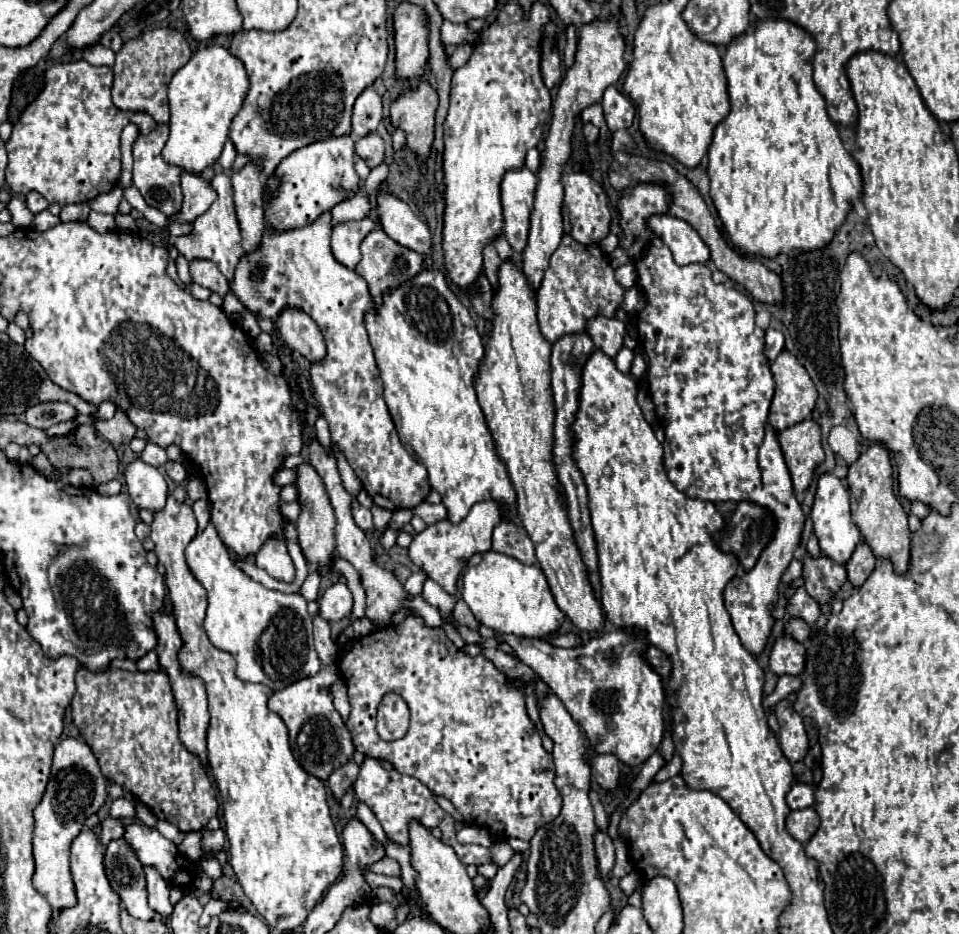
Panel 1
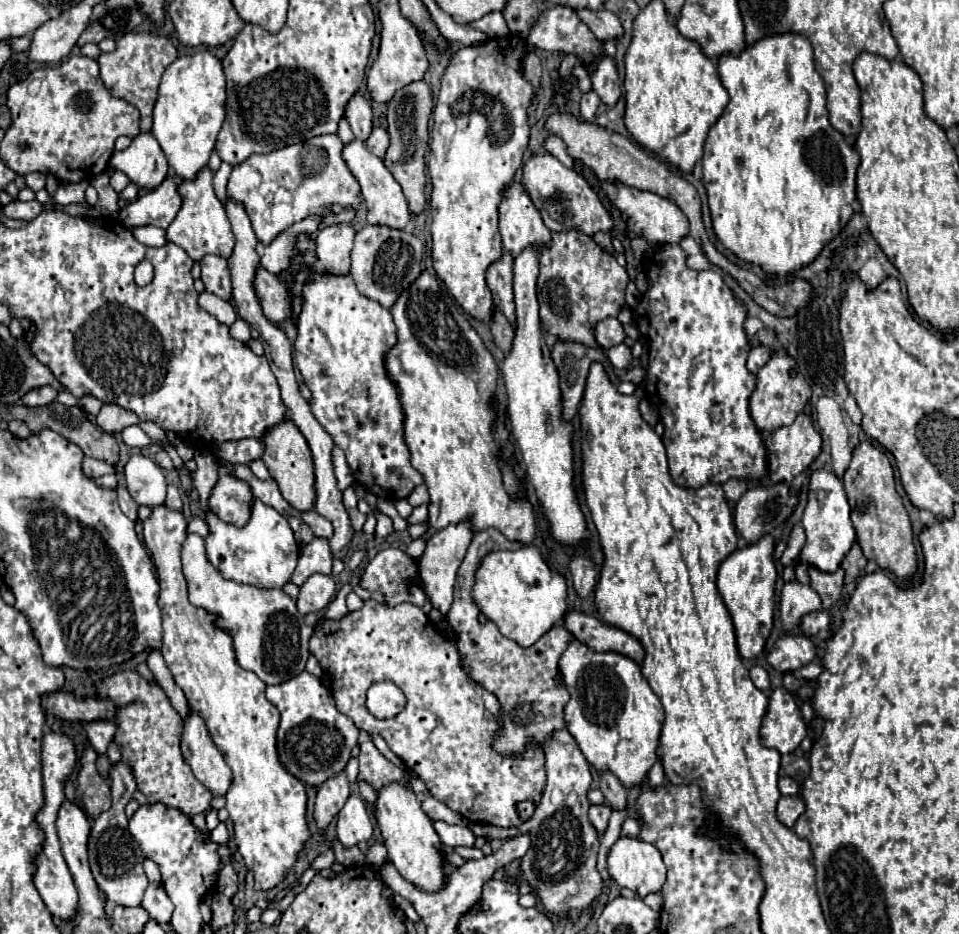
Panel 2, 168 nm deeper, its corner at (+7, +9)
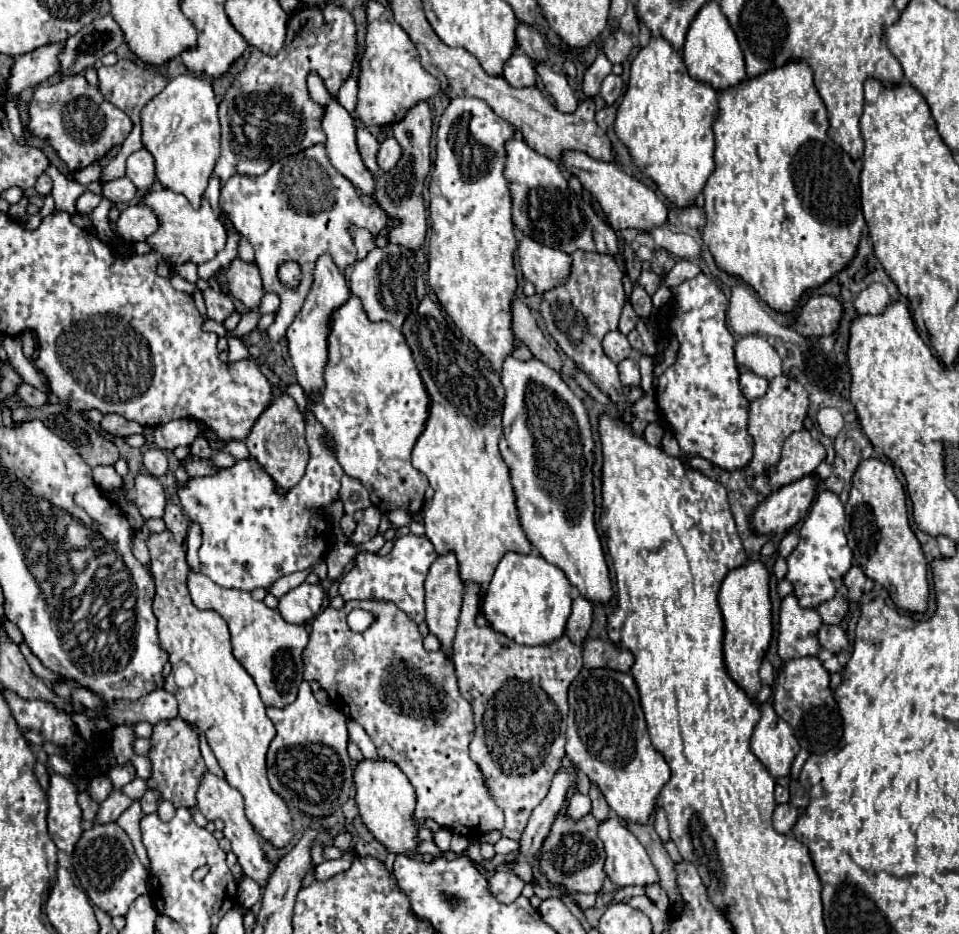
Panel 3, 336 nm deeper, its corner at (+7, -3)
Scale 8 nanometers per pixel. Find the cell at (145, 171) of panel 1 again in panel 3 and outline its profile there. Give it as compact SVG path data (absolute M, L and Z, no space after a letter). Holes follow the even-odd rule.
M139 149L127 159L127 177L141 191L149 191L155 183L155 159L147 149Z

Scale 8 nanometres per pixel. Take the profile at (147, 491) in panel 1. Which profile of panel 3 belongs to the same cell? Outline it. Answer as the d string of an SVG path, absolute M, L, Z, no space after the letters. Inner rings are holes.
M139 473L135 477L135 491L133 491L133 503L137 505L139 513L143 519L151 519L151 517L163 517L163 509L165 509L165 491L163 485L147 475L147 473Z

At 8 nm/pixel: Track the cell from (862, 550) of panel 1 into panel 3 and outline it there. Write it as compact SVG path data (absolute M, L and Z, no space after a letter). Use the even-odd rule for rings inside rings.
M853 565L853 567L847 571L843 583L845 583L847 591L849 591L849 593L847 593L847 599L849 599L849 601L859 601L863 593L867 593L867 591L873 589L873 581L863 573L863 569L859 569L859 565Z

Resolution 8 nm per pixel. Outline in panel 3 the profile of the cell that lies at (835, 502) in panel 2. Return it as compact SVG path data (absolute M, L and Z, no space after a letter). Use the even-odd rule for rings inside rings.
M821 491L801 527L801 539L797 549L787 559L787 581L793 585L793 593L799 597L801 607L817 607L831 599L843 581L843 575L853 565L853 553L845 539L845 509L841 499L831 491Z

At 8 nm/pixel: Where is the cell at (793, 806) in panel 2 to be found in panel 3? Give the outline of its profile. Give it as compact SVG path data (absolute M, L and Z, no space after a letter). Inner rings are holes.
M787 803L787 805L777 805L775 813L773 813L773 827L783 833L783 835L789 835L793 825L797 821L797 807Z

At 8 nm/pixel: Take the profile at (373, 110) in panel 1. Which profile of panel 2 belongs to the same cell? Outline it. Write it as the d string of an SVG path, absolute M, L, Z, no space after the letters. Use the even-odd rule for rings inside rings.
M355 93L351 97L351 101L349 101L349 105L347 105L345 117L347 117L347 121L349 121L355 137L359 141L367 141L369 135L371 135L371 131L373 131L373 115L371 115L369 101L363 95Z

